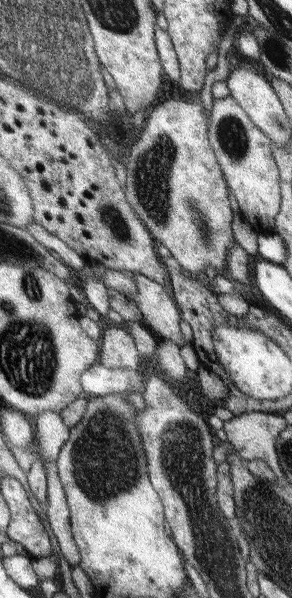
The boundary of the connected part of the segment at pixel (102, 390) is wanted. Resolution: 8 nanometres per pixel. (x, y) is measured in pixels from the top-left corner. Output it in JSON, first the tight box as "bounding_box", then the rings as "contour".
{"bounding_box":[82,362,145,398],"contour":[[[98,362],[84,373],[82,384],[85,393],[101,398],[141,390],[143,388],[143,377],[145,375],[141,370],[109,369]]]}

